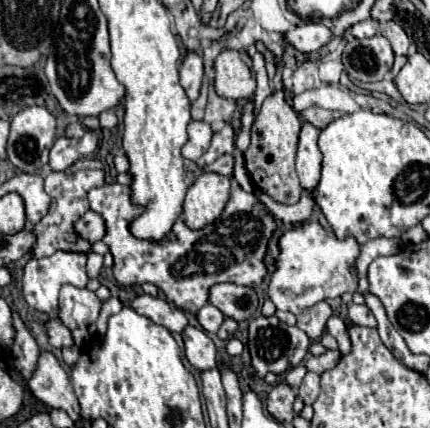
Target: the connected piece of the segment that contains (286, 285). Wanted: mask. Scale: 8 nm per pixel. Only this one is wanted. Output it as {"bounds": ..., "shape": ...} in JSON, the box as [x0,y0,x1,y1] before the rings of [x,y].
{"bounds":[268,223,360,315],"shape":[[[302,223],[286,231],[280,239],[280,257],[278,267],[270,279],[268,297],[280,311],[290,311],[294,315],[316,305],[324,299],[340,297],[342,293],[356,291],[358,277],[354,275],[354,261],[360,253],[356,239],[348,237],[344,241],[328,233],[320,223]]]}

